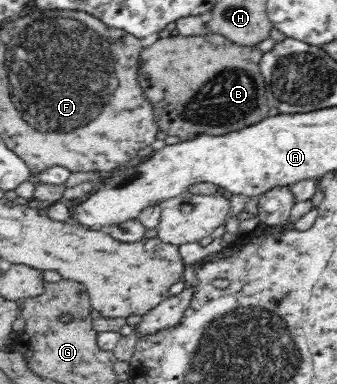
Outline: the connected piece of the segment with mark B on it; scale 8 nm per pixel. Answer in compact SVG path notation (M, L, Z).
M203 32L193 36L178 34L158 38L155 43L143 48L139 59L138 81L144 96L153 105L156 124L167 135L176 135L180 141L197 135L224 135L238 131L268 117L265 83L259 63L263 52L256 45L238 45L222 34Z

